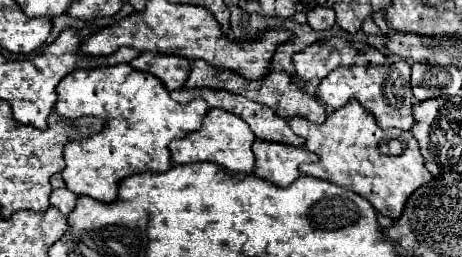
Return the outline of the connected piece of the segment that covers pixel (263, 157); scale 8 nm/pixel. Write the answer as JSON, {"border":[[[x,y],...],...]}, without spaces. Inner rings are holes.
{"border":[[[254,140],[254,174],[262,180],[268,180],[276,186],[290,186],[298,176],[298,166],[304,162],[316,162],[318,156],[306,148],[294,148],[276,142]]]}

